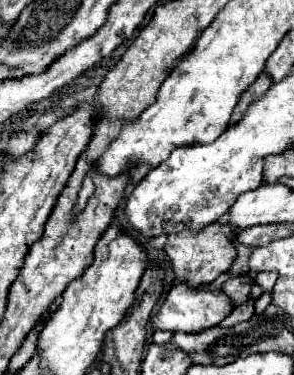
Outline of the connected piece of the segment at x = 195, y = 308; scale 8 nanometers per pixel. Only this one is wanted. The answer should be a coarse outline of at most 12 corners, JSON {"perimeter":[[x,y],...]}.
{"perimeter":[[171,287],[155,331],[201,333],[233,305],[221,291]]}

